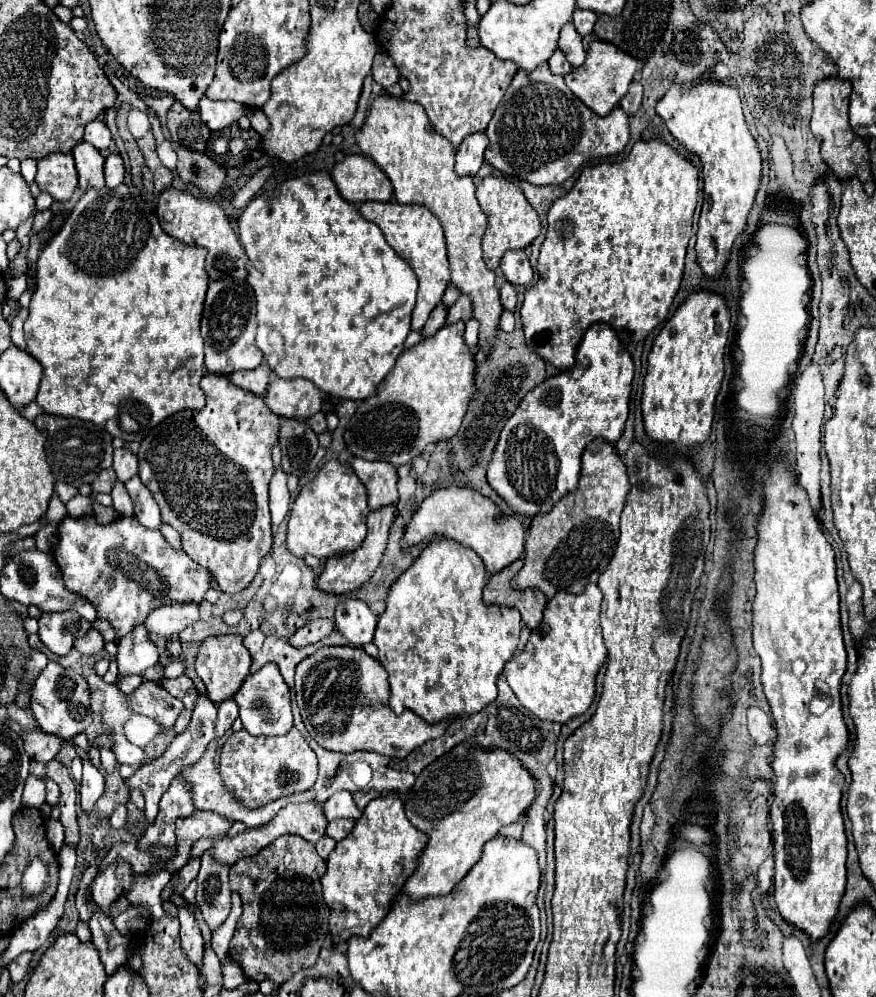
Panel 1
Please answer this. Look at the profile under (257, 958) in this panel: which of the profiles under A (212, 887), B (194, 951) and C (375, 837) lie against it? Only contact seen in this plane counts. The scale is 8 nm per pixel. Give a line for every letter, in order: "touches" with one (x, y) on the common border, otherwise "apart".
A: touches (228, 881)
B: apart
C: touches (324, 897)

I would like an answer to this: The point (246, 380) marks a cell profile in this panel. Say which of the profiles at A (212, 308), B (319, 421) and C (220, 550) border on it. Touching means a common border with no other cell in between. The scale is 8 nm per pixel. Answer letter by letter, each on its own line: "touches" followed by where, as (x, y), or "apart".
A: touches (244, 369)
B: apart
C: touches (242, 389)

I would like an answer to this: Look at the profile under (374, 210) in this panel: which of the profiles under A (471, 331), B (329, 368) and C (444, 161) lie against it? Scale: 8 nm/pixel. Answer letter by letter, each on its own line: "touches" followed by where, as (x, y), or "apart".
A: apart
B: touches (398, 256)
C: touches (441, 227)

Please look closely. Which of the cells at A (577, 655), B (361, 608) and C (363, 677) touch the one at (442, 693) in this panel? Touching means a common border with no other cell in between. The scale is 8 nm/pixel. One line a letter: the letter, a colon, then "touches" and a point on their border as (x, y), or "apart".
A: touches (506, 662)
B: touches (375, 629)
C: touches (388, 684)

